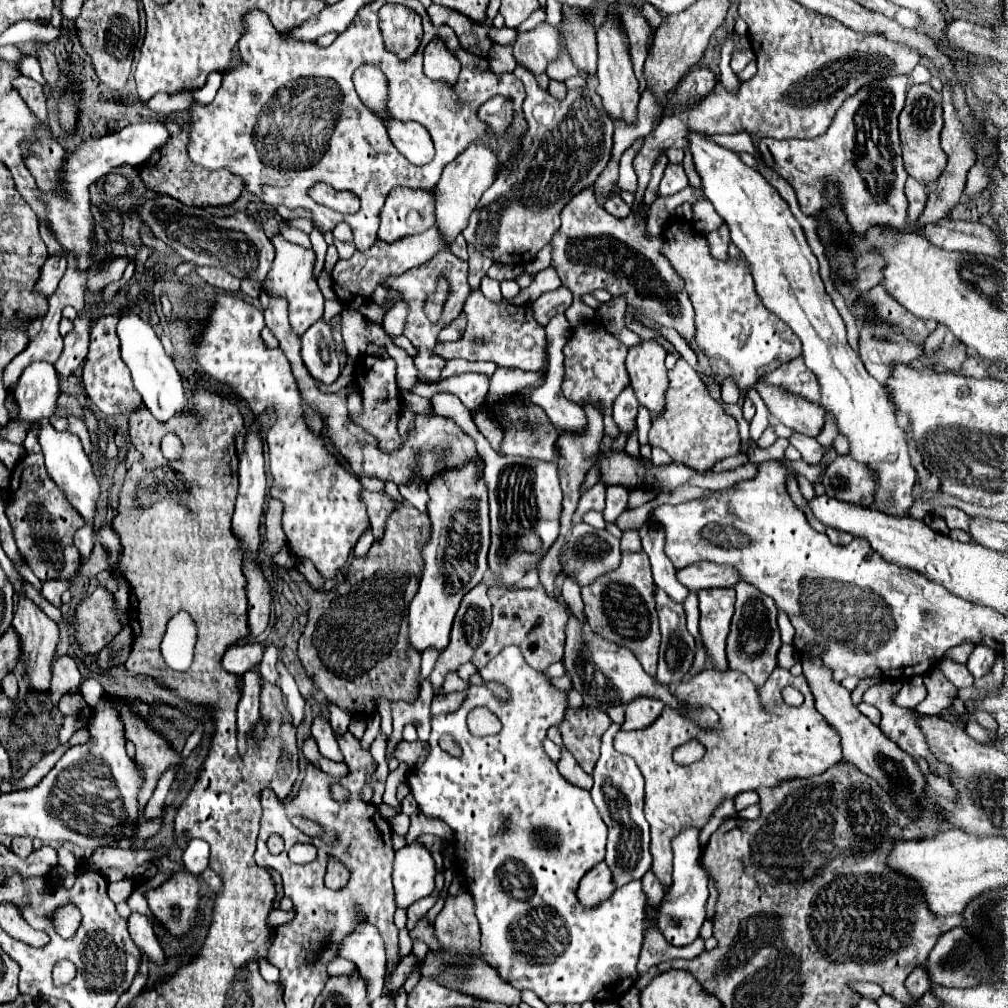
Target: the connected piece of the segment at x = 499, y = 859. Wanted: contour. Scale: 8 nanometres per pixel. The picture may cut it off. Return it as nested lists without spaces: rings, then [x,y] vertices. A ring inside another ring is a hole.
[[[506,647],[484,669],[480,669],[480,675],[486,681],[504,685],[510,699],[498,699],[484,685],[470,687],[468,697],[458,711],[434,715],[430,721],[432,735],[428,739],[430,753],[424,765],[416,767],[408,777],[408,785],[418,807],[430,817],[444,819],[456,833],[458,867],[464,867],[462,879],[474,897],[476,917],[482,931],[480,957],[488,965],[496,967],[502,979],[516,989],[536,991],[546,1005],[584,1003],[586,999],[603,1002],[622,996],[639,976],[636,965],[648,921],[646,897],[640,881],[634,881],[616,889],[612,903],[607,899],[594,909],[582,909],[576,899],[582,875],[604,861],[606,825],[590,799],[590,791],[568,783],[542,747],[548,727],[558,725],[564,719],[566,693],[552,687],[546,675],[528,667],[518,647]],[[474,707],[488,707],[502,721],[502,729],[492,737],[474,737],[464,721],[464,713],[470,713]],[[440,733],[450,735],[458,743],[462,749],[460,757],[452,757],[438,747]]]

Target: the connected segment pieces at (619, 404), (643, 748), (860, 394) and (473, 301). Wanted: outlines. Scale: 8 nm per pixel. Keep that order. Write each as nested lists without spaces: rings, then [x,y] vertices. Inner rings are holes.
[[[626,387],[614,401],[614,421],[622,433],[630,433],[634,429],[634,419],[638,413],[638,401],[634,395],[634,389]]]
[[[776,667],[770,673],[770,677],[766,679],[766,683],[762,687],[756,687],[754,683],[750,683],[750,679],[746,675],[742,675],[740,671],[704,669],[698,675],[694,675],[692,679],[686,679],[680,685],[676,685],[674,697],[686,709],[690,709],[690,707],[692,709],[696,709],[696,707],[698,709],[714,709],[720,715],[720,723],[718,723],[716,731],[698,727],[698,723],[694,719],[690,719],[682,711],[676,711],[668,705],[664,707],[662,715],[646,729],[618,731],[618,735],[614,739],[614,747],[620,753],[624,753],[636,761],[636,765],[642,771],[644,781],[646,781],[644,815],[650,823],[650,835],[652,835],[652,841],[650,841],[650,853],[654,857],[652,871],[658,877],[658,881],[662,883],[666,895],[672,887],[672,847],[670,847],[670,841],[678,831],[682,831],[682,825],[688,825],[694,819],[692,811],[698,811],[698,827],[704,827],[708,823],[710,815],[716,811],[716,807],[724,799],[730,799],[730,797],[734,799],[738,793],[754,791],[758,787],[776,787],[776,785],[790,781],[790,779],[822,775],[826,769],[830,769],[832,765],[842,761],[840,735],[836,733],[836,729],[832,725],[828,725],[828,721],[822,715],[818,715],[818,709],[814,705],[814,695],[812,695],[810,685],[804,675],[800,675],[800,687],[798,687],[800,693],[804,695],[804,703],[800,707],[790,707],[784,703],[782,689],[786,685],[794,685],[794,683],[796,683],[796,677],[790,675],[790,671],[780,669],[780,667]],[[690,739],[698,739],[700,743],[706,745],[704,759],[694,765],[674,763],[674,759],[672,759],[674,747],[678,747]]]
[[[688,129],[688,151],[692,153],[692,161],[696,167],[696,173],[702,179],[702,189],[706,199],[714,205],[716,213],[726,221],[730,227],[730,237],[746,257],[746,261],[752,267],[752,277],[756,283],[756,291],[762,299],[762,303],[776,313],[802,341],[802,355],[806,365],[816,373],[820,383],[820,405],[830,411],[838,421],[838,431],[846,437],[850,437],[850,455],[860,461],[868,463],[876,471],[878,489],[874,495],[874,505],[892,515],[908,515],[906,511],[912,505],[912,485],[916,483],[916,473],[910,467],[910,455],[906,445],[906,431],[896,425],[894,407],[888,399],[888,389],[882,387],[864,367],[860,355],[850,347],[846,339],[846,325],[834,307],[830,295],[824,291],[824,283],[818,273],[818,261],[804,237],[804,231],[800,223],[794,219],[788,203],[780,197],[780,193],[762,177],[760,171],[748,167],[738,153],[714,143],[708,133],[700,133],[694,129]]]
[[[474,289],[464,305],[464,311],[468,315],[468,325],[466,325],[464,335],[458,341],[438,345],[434,353],[446,359],[464,357],[468,361],[494,361],[498,367],[548,365],[544,327],[534,319],[530,305],[502,307],[486,299],[480,289]]]

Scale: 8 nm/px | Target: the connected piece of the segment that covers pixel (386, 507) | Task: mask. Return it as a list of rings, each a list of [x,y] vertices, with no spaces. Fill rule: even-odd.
[[[362,491],[362,503],[368,509],[368,519],[374,529],[374,537],[382,537],[382,527],[386,521],[386,515],[390,513],[390,507],[394,507],[394,499],[390,499],[386,493],[370,493]]]

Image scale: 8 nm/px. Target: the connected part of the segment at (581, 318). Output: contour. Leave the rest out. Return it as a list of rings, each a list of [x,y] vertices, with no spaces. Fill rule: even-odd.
[[[661,155],[652,169],[652,179],[648,183],[642,203],[642,215],[630,213],[626,219],[614,219],[608,211],[598,205],[590,187],[582,189],[562,211],[562,227],[554,235],[552,245],[552,265],[556,267],[562,285],[574,293],[574,303],[566,317],[572,327],[578,327],[595,318],[596,311],[582,303],[582,295],[596,289],[606,289],[612,297],[624,297],[630,307],[640,315],[660,323],[662,327],[674,329],[688,343],[694,343],[696,321],[694,307],[684,287],[684,279],[676,273],[672,263],[662,255],[662,237],[652,237],[646,231],[646,219],[650,203],[657,197],[659,183],[668,166],[668,158]]]

